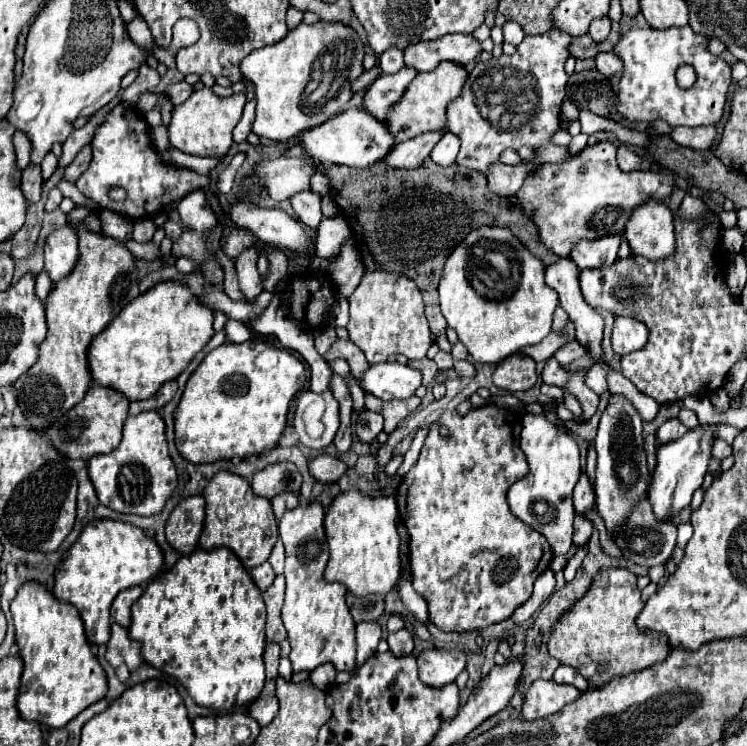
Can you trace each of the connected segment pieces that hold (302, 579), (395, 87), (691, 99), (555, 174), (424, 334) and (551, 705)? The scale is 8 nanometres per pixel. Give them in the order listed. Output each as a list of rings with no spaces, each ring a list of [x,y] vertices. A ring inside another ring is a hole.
[[[310,502],[308,506],[300,506],[288,510],[284,518],[278,522],[280,540],[286,548],[286,600],[282,606],[282,622],[288,632],[288,640],[292,646],[290,660],[294,672],[308,670],[312,672],[316,666],[324,662],[332,662],[336,670],[352,670],[354,668],[354,622],[346,606],[346,588],[336,582],[324,580],[324,568],[328,562],[328,542],[324,536],[324,508],[320,502]]]
[[[402,68],[396,74],[382,74],[364,94],[364,110],[376,120],[388,124],[388,112],[404,96],[408,84],[416,78],[416,70]]]
[[[690,26],[680,30],[652,30],[632,28],[622,32],[620,42],[614,48],[624,62],[624,72],[616,98],[616,112],[638,122],[664,120],[674,126],[702,126],[714,124],[722,118],[728,102],[730,88],[730,64],[712,56],[706,50],[706,36],[694,34]],[[680,66],[692,66],[696,70],[696,82],[688,90],[676,86],[676,70]]]
[[[600,140],[596,146],[586,146],[580,156],[568,160],[568,162],[558,162],[558,164],[542,164],[538,174],[532,174],[524,180],[524,186],[520,188],[520,194],[516,194],[524,206],[524,210],[534,218],[538,226],[538,234],[542,242],[554,250],[556,256],[570,256],[572,246],[580,238],[602,238],[608,234],[624,234],[626,222],[632,216],[632,210],[636,206],[642,206],[648,200],[658,200],[666,202],[672,196],[672,190],[676,188],[672,172],[622,172],[618,170],[616,164],[616,146],[610,144],[608,140]]]
[[[366,272],[350,300],[350,340],[366,354],[370,364],[382,364],[390,354],[404,354],[410,360],[426,356],[432,338],[424,316],[424,300],[414,280],[390,272]]]
[[[536,680],[522,704],[524,720],[538,720],[550,714],[556,714],[570,702],[580,698],[580,690],[570,684],[556,684],[554,680]]]

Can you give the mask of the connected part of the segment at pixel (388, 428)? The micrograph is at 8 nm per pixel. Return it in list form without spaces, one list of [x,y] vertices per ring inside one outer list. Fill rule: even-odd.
[[[366,394],[366,410],[380,412],[384,416],[384,432],[390,434],[410,412],[414,412],[420,406],[420,398],[412,396],[408,400],[390,400],[384,402],[372,394]]]

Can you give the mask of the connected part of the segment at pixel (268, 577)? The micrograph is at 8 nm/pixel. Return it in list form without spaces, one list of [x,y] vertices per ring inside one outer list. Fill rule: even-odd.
[[[268,562],[260,564],[260,566],[254,568],[250,574],[252,574],[254,584],[260,588],[260,592],[266,592],[266,588],[272,586],[272,582],[274,582],[274,578],[276,578],[276,574],[274,574],[274,570],[272,570],[272,566],[270,566]]]

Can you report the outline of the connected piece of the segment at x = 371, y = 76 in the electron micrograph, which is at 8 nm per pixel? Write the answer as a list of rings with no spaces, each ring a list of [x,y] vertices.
[[[378,66],[370,68],[368,72],[364,72],[364,74],[362,74],[362,76],[356,80],[356,86],[354,86],[354,90],[356,90],[356,92],[362,92],[362,90],[366,90],[366,88],[368,88],[368,86],[370,86],[370,84],[372,84],[372,82],[374,82],[374,80],[380,76],[380,74],[382,74],[382,70],[380,70]]]

